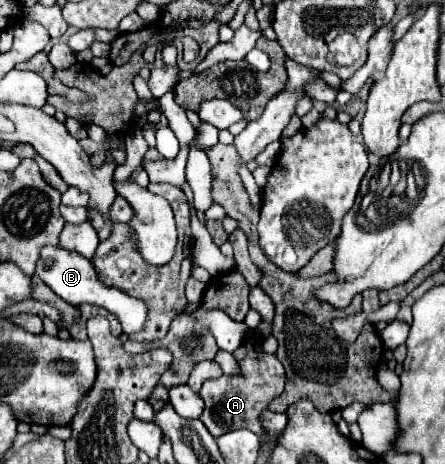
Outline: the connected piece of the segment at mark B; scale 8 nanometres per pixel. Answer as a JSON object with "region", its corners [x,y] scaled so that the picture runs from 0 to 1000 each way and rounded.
{"region":[[[97,532],[97,545],[92,545],[92,558],[88,558],[79,593],[97,610],[106,610],[137,644],[146,644],[151,653],[160,653],[169,662],[178,662],[187,653],[200,653],[200,657],[218,657],[218,662],[240,666],[245,675],[254,675],[267,688],[267,696],[276,700],[276,718],[285,718],[285,722],[312,718],[312,713],[326,709],[330,657],[317,644],[303,644],[303,640],[267,627],[263,619],[240,619],[222,601],[218,584],[209,580],[209,567],[200,558],[182,554],[169,541],[146,541],[142,532],[133,532],[133,537]]]}

